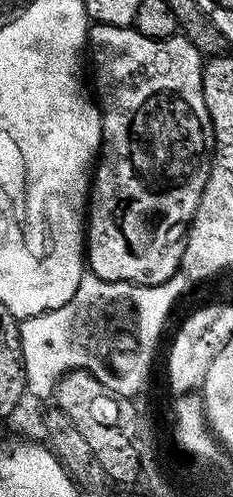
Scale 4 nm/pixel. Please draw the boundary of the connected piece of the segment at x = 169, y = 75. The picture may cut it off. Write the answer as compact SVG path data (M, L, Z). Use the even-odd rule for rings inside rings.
M92 23L88 28L87 46L90 48L90 59L92 55L92 75L96 78L96 95L94 91L94 99L100 108L100 149L98 152L98 162L94 167L94 178L90 184L90 206L86 211L86 267L89 272L98 277L102 277L106 281L118 281L119 283L137 283L138 285L158 285L170 281L170 277L174 277L180 270L180 258L184 255L184 247L186 248L185 239L190 230L193 213L198 209L200 198L204 192L206 181L209 179L209 169L212 164L212 152L214 150L214 133L211 119L209 118L208 109L204 101L203 93L203 64L204 57L201 57L199 49L182 33L171 35L169 39L151 39L150 37L142 37L142 33L138 33L135 27L119 27L118 25L102 25L101 23Z

